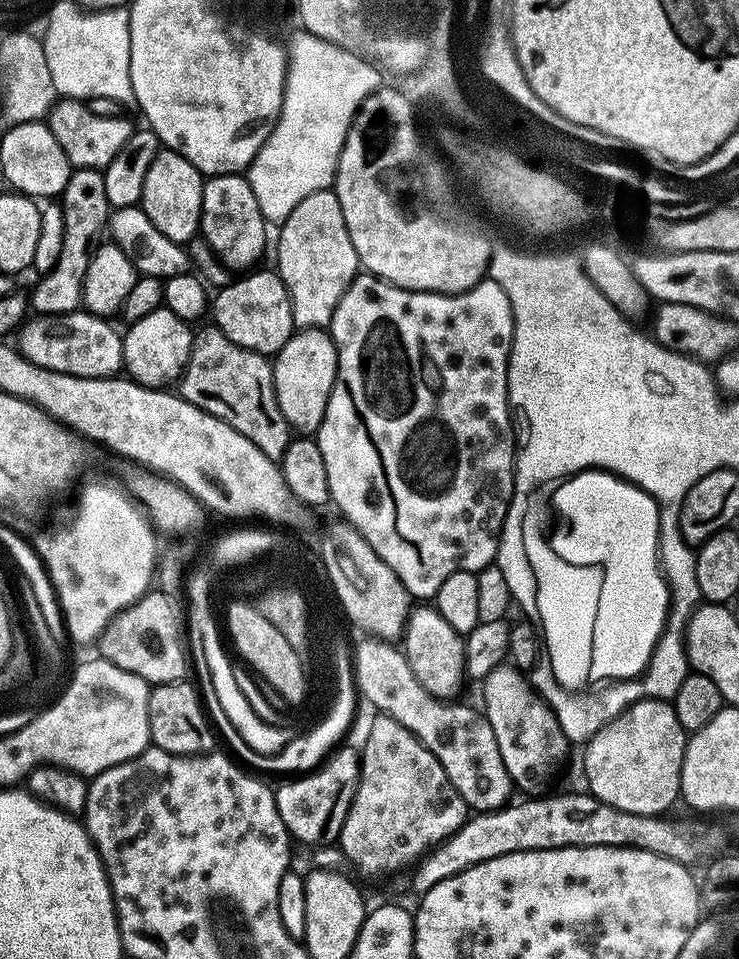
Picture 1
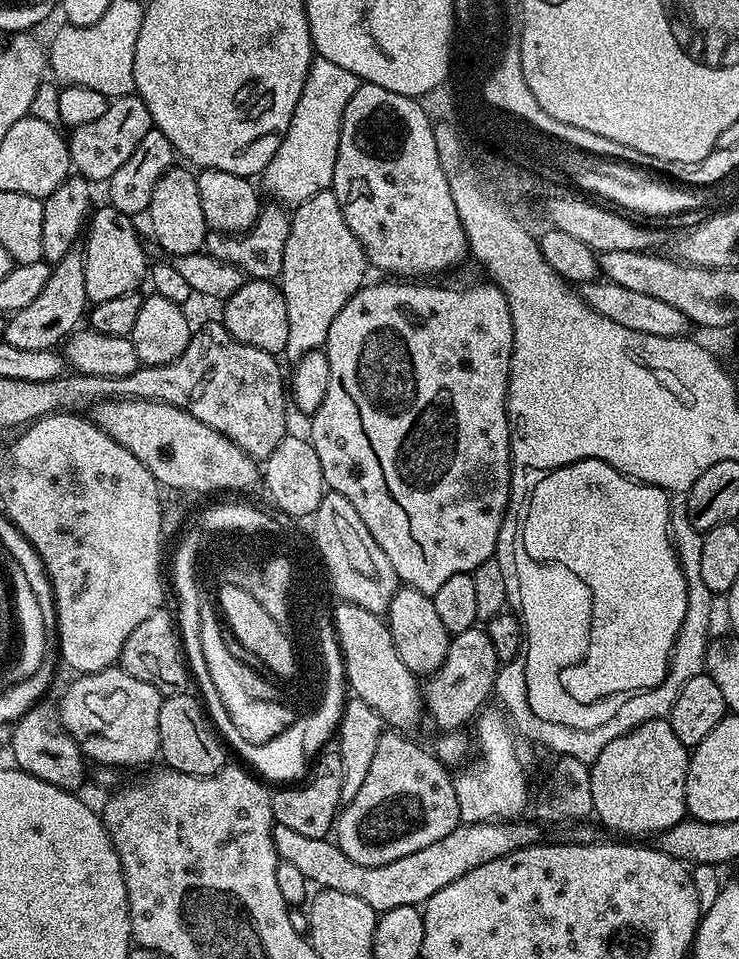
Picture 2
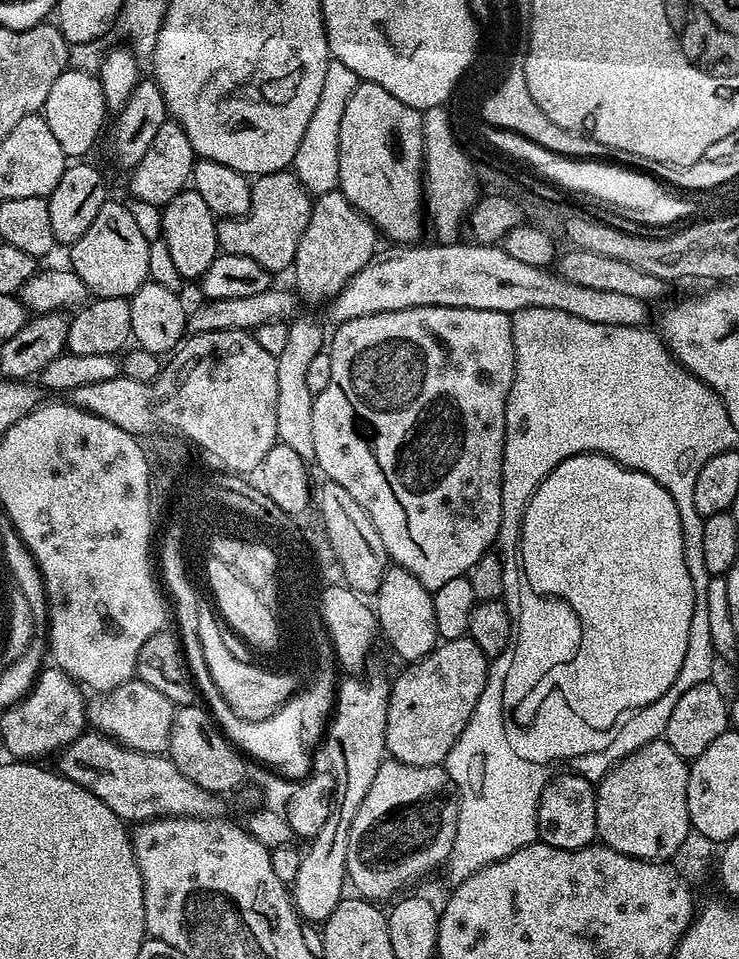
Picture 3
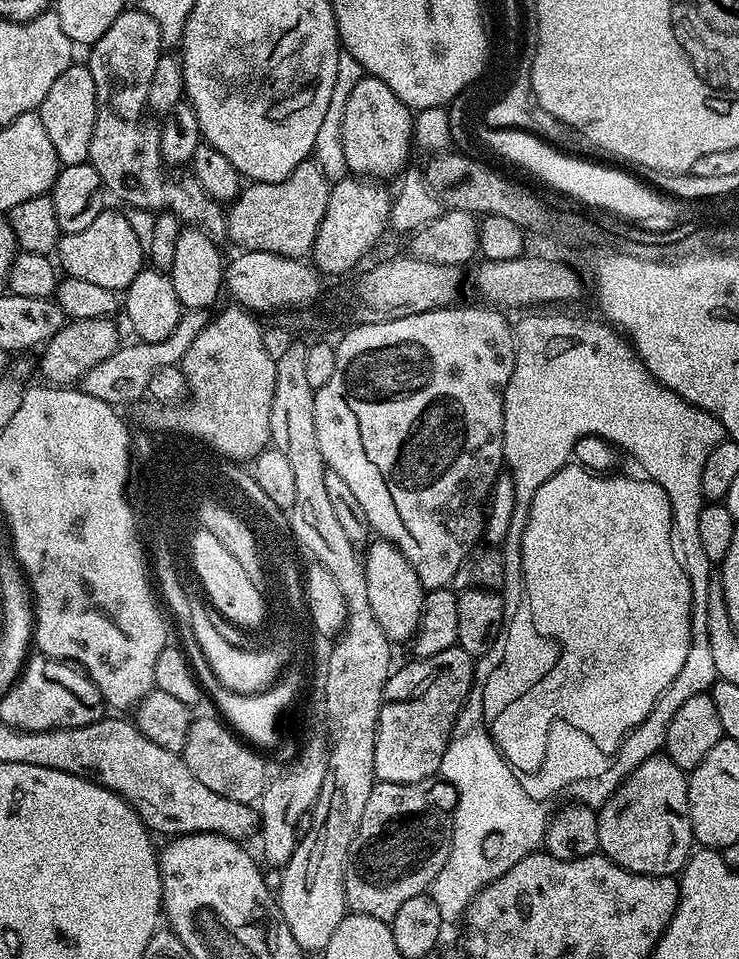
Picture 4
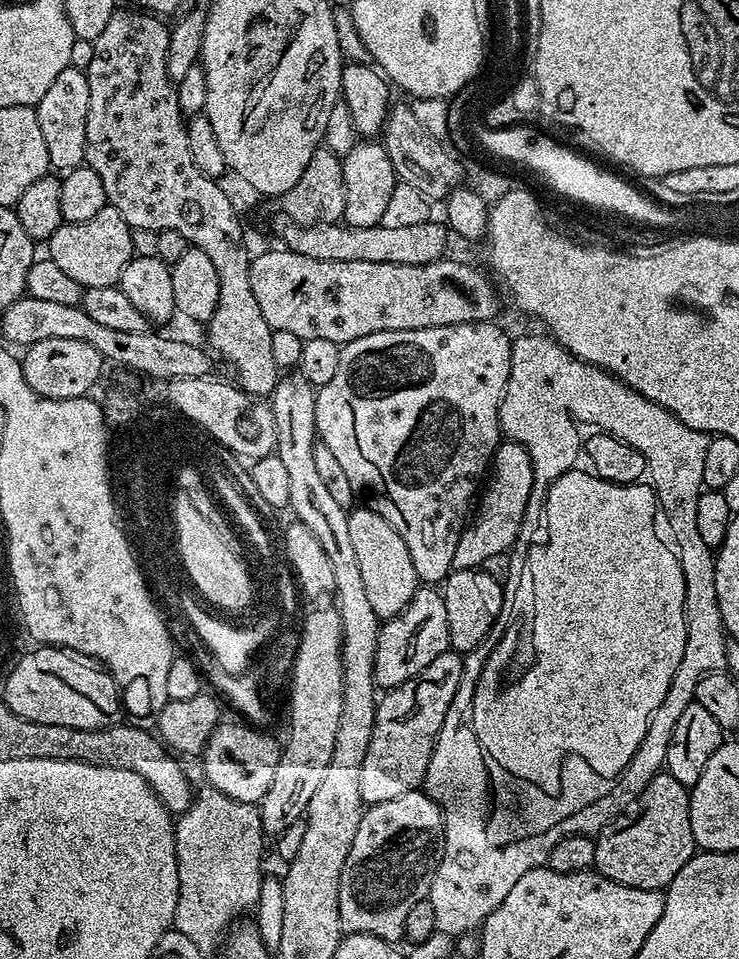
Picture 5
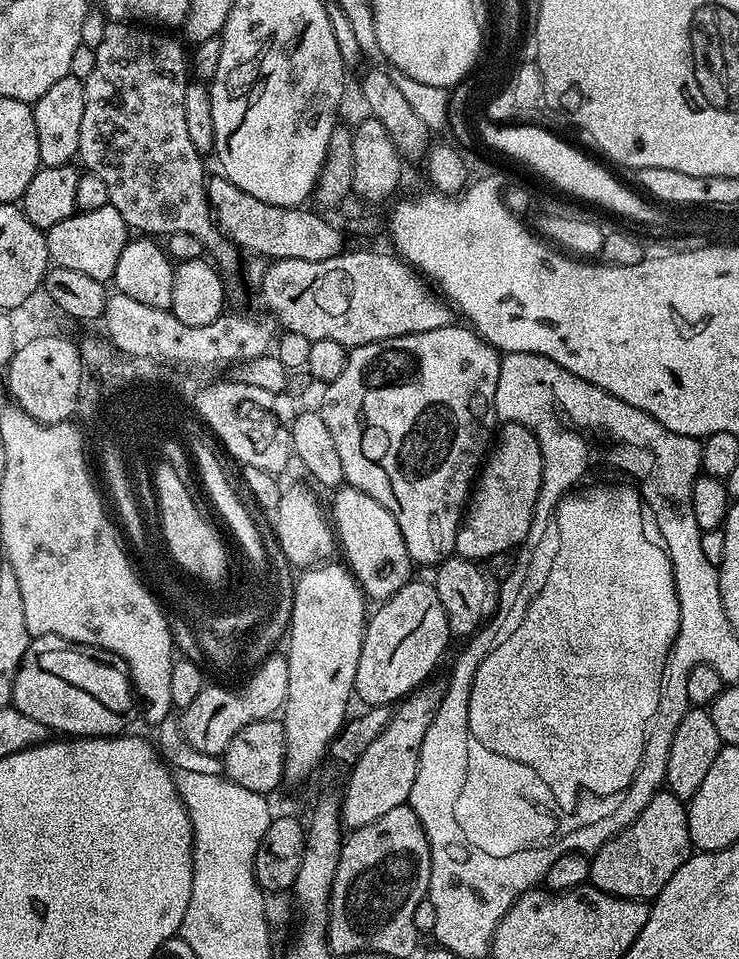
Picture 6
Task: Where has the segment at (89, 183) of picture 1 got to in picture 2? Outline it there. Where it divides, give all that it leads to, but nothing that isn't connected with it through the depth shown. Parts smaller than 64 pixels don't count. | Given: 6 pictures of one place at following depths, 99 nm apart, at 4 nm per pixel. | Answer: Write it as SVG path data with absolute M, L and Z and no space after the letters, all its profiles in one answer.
M73 250L54 265L50 282L46 282L42 294L26 306L26 310L11 313L9 320L12 321L2 332L2 338L10 346L18 346L18 350L53 350L81 327L89 308L84 253Z

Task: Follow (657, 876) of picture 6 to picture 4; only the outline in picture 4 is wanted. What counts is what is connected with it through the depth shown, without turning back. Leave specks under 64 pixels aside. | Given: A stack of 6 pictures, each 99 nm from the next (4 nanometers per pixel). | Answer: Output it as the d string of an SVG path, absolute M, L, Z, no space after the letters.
M667 754L646 758L604 803L597 817L600 852L618 866L643 876L675 877L694 851L688 813L688 776Z

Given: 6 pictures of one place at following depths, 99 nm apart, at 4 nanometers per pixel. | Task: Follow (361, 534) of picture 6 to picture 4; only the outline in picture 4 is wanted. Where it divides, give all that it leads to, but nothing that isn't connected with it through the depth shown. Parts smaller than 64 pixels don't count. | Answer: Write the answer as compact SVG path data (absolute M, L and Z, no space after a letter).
M373 539L363 549L364 573L366 574L366 587L370 597L370 610L374 610L374 618L378 618L378 626L388 635L393 642L411 641L416 635L416 627L422 618L425 589L414 574L414 566L406 562L402 550L388 540Z

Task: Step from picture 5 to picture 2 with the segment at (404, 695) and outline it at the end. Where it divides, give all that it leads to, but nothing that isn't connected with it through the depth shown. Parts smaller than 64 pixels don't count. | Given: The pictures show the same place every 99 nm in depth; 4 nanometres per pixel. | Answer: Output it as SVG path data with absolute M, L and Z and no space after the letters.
M473 626L470 628L467 628L466 630L462 630L461 632L455 633L451 637L449 646L448 646L448 657L444 659L444 665L440 667L440 670L438 672L433 672L431 675L427 677L426 683L423 685L422 688L422 700L423 703L426 705L426 712L428 715L428 712L430 715L433 716L434 719L437 720L438 723L441 724L441 729L444 730L460 730L465 727L464 723L467 722L468 719L471 718L472 715L475 714L476 711L479 710L480 707L483 706L484 703L487 702L487 700L490 700L490 697L493 695L493 689L496 686L496 676L498 673L498 669L501 667L502 662L499 660L499 658L496 657L496 651L494 650L494 642L490 642L490 638L488 637L487 631L483 627L480 626Z

